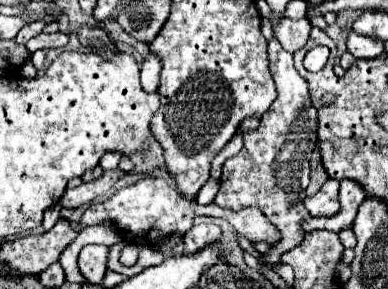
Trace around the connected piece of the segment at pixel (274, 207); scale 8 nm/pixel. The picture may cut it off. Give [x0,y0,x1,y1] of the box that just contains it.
[216,37,318,269]

